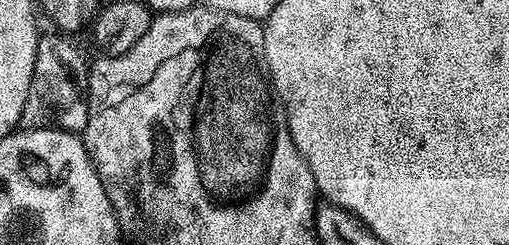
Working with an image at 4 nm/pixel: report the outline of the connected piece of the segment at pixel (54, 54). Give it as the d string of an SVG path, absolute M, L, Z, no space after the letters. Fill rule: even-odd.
M51 30L36 41L36 61L32 71L26 106L20 124L29 128L57 128L59 132L83 133L88 121L88 70L80 52L67 35Z

